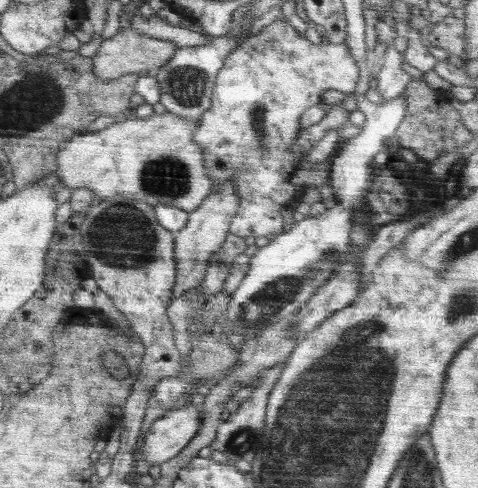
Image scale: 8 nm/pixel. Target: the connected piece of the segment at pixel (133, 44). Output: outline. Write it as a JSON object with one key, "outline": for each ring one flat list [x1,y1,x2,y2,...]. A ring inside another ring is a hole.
{"outline":[[131,27,121,28,112,38,104,40,95,60,95,73,107,81,117,80,127,74,156,72,162,65,167,64,174,56,177,43,169,40,152,38,146,34,134,31]]}

